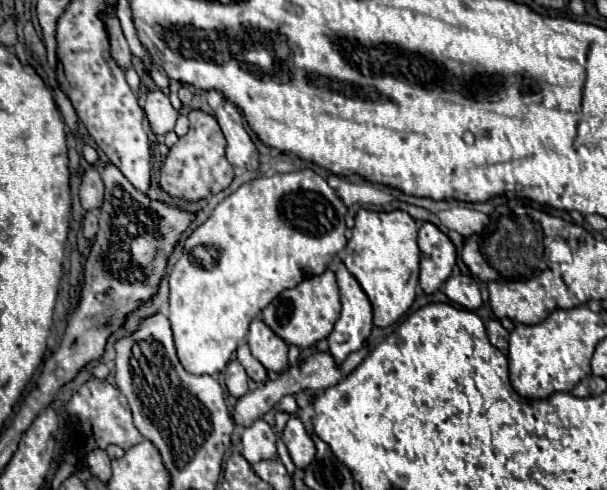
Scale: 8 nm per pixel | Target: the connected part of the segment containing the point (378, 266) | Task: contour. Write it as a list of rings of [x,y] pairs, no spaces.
[[[359,209],[355,213],[355,225],[343,253],[343,263],[367,293],[373,305],[373,323],[377,327],[395,323],[415,301],[415,287],[419,279],[417,229],[415,219],[401,209]]]

